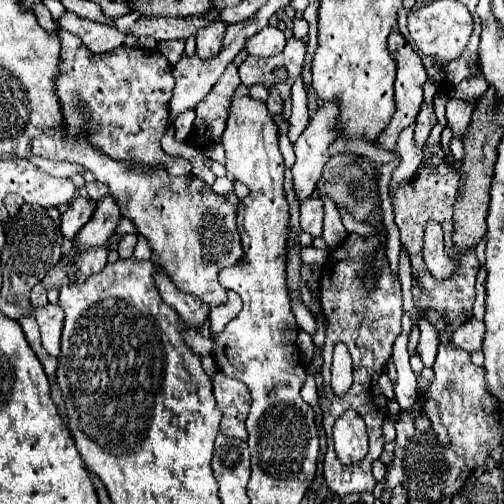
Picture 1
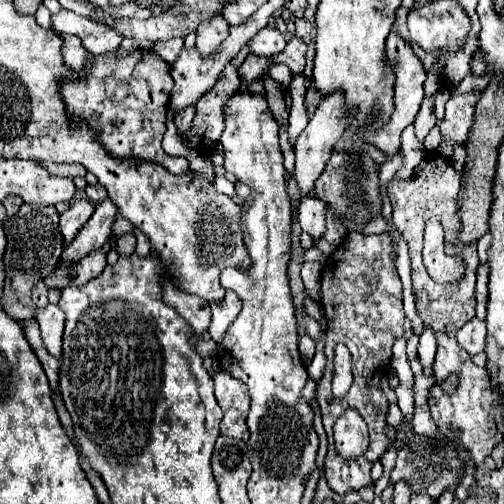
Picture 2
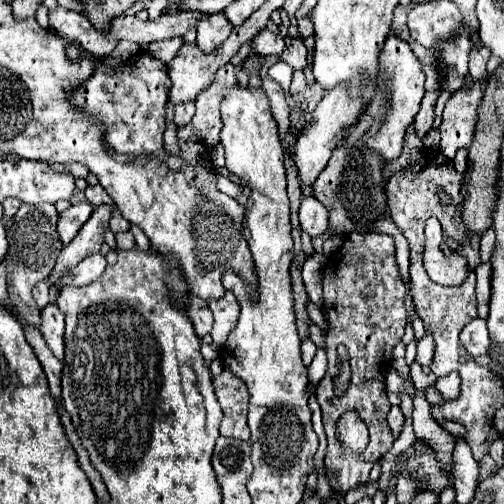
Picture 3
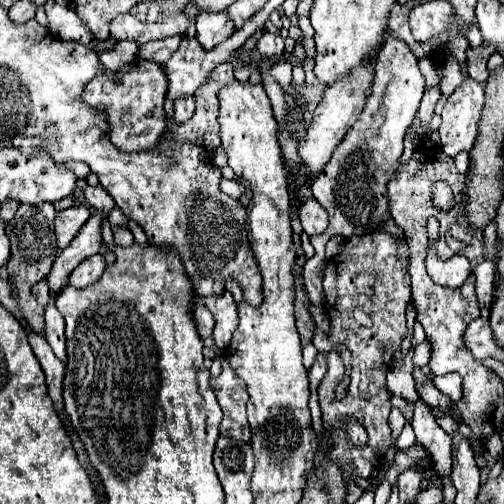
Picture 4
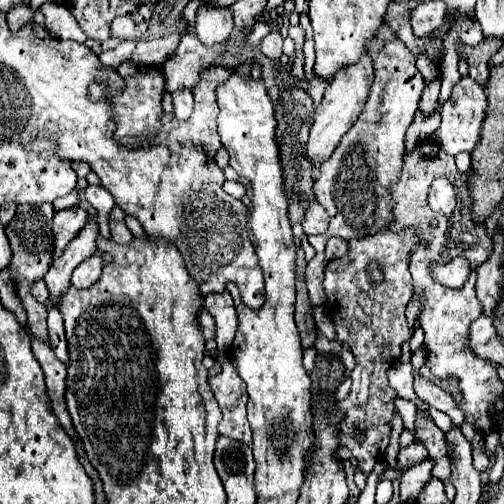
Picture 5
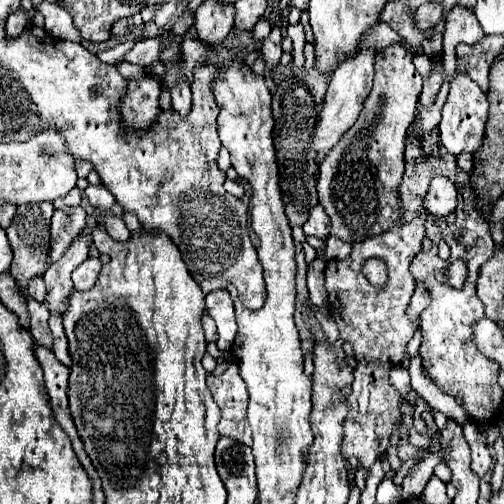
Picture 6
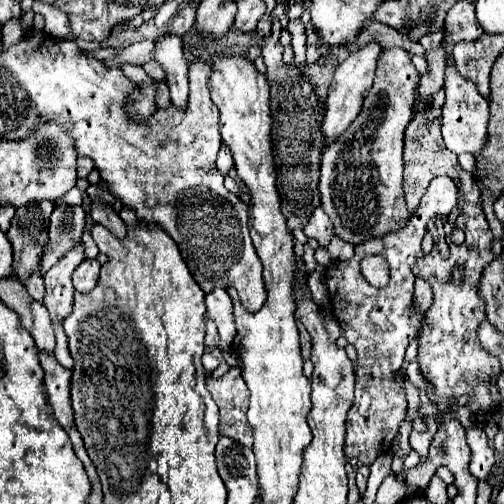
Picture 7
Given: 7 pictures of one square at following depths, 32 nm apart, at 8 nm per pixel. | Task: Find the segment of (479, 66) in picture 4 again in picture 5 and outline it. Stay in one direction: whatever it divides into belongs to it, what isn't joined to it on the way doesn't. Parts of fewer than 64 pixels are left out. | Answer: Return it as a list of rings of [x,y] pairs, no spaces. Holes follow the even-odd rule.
[[[482,40],[476,48],[464,46],[464,60],[468,64],[468,76],[476,80],[480,86],[486,86],[488,82],[488,60],[496,54],[500,48],[498,40]]]

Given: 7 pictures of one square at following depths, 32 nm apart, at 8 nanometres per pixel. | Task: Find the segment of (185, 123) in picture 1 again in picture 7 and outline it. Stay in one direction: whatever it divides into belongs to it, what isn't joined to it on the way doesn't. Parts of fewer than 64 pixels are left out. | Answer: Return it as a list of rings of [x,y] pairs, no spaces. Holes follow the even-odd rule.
[[[166,34],[164,38],[160,38],[156,60],[168,74],[172,104],[184,112],[188,108],[189,85],[188,55],[184,50],[182,37]]]

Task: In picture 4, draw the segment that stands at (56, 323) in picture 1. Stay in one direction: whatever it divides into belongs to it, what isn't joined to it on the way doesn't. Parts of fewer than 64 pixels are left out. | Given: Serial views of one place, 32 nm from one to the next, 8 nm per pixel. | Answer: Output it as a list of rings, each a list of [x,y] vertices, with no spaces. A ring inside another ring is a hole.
[[[48,302],[44,310],[44,338],[50,344],[56,358],[66,360],[66,340],[64,340],[64,318],[60,316],[54,302]]]

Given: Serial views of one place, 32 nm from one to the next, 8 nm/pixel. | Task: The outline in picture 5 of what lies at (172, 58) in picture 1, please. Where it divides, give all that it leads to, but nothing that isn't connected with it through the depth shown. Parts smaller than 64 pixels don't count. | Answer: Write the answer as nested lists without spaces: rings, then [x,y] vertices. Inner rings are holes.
[[[170,34],[156,40],[142,40],[136,42],[136,50],[132,54],[134,64],[164,64],[176,50],[176,44],[180,42],[180,34]]]

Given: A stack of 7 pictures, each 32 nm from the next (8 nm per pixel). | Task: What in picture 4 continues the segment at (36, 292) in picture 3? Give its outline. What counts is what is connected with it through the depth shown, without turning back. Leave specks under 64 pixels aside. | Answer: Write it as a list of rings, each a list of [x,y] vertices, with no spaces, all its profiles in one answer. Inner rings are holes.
[[[42,280],[42,282],[38,282],[34,288],[32,288],[32,294],[34,294],[34,298],[36,298],[36,302],[40,304],[40,306],[46,306],[48,304],[48,292],[50,292],[50,288],[48,288],[48,284],[46,284],[46,280]]]

